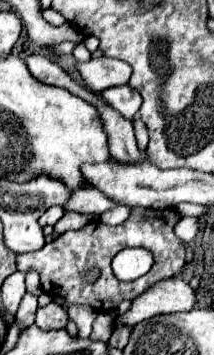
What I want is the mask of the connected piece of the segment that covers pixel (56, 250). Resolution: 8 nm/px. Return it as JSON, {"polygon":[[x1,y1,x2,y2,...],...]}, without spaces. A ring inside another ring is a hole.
{"polygon":[[133,208,129,218,119,226,107,226,99,220,85,224,81,230,65,232,55,240,47,242,41,250,29,254,17,255,17,270,37,272,41,278,41,288,51,296,61,296,69,304,87,304,95,312,109,312,115,310,121,300,133,300,141,290,149,288,149,284,159,282,161,278,173,278,185,268,185,244,173,234,175,224,181,220,179,210,165,208,165,210,147,210,147,208],[129,246,141,246,153,252,155,264,153,268,137,278,135,282,119,282,111,272,111,258],[89,266,101,268,101,278,95,284,85,284,81,280,81,272]]}

